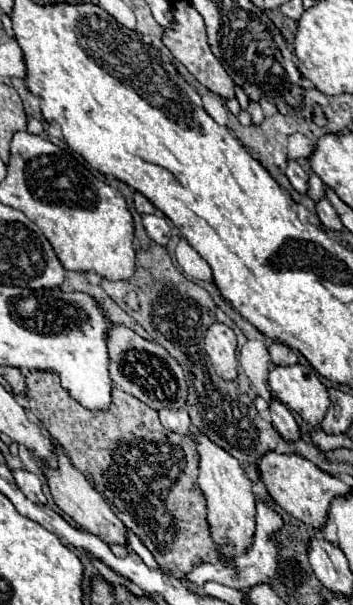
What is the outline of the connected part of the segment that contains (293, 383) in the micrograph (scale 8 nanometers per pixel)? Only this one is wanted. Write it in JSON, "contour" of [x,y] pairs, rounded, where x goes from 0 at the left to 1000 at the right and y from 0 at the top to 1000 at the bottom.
{"contour":[[[861,603],[776,607],[759,620],[759,633],[771,650],[816,676],[839,679],[873,702],[907,702],[935,673],[935,660],[890,610]]]}

